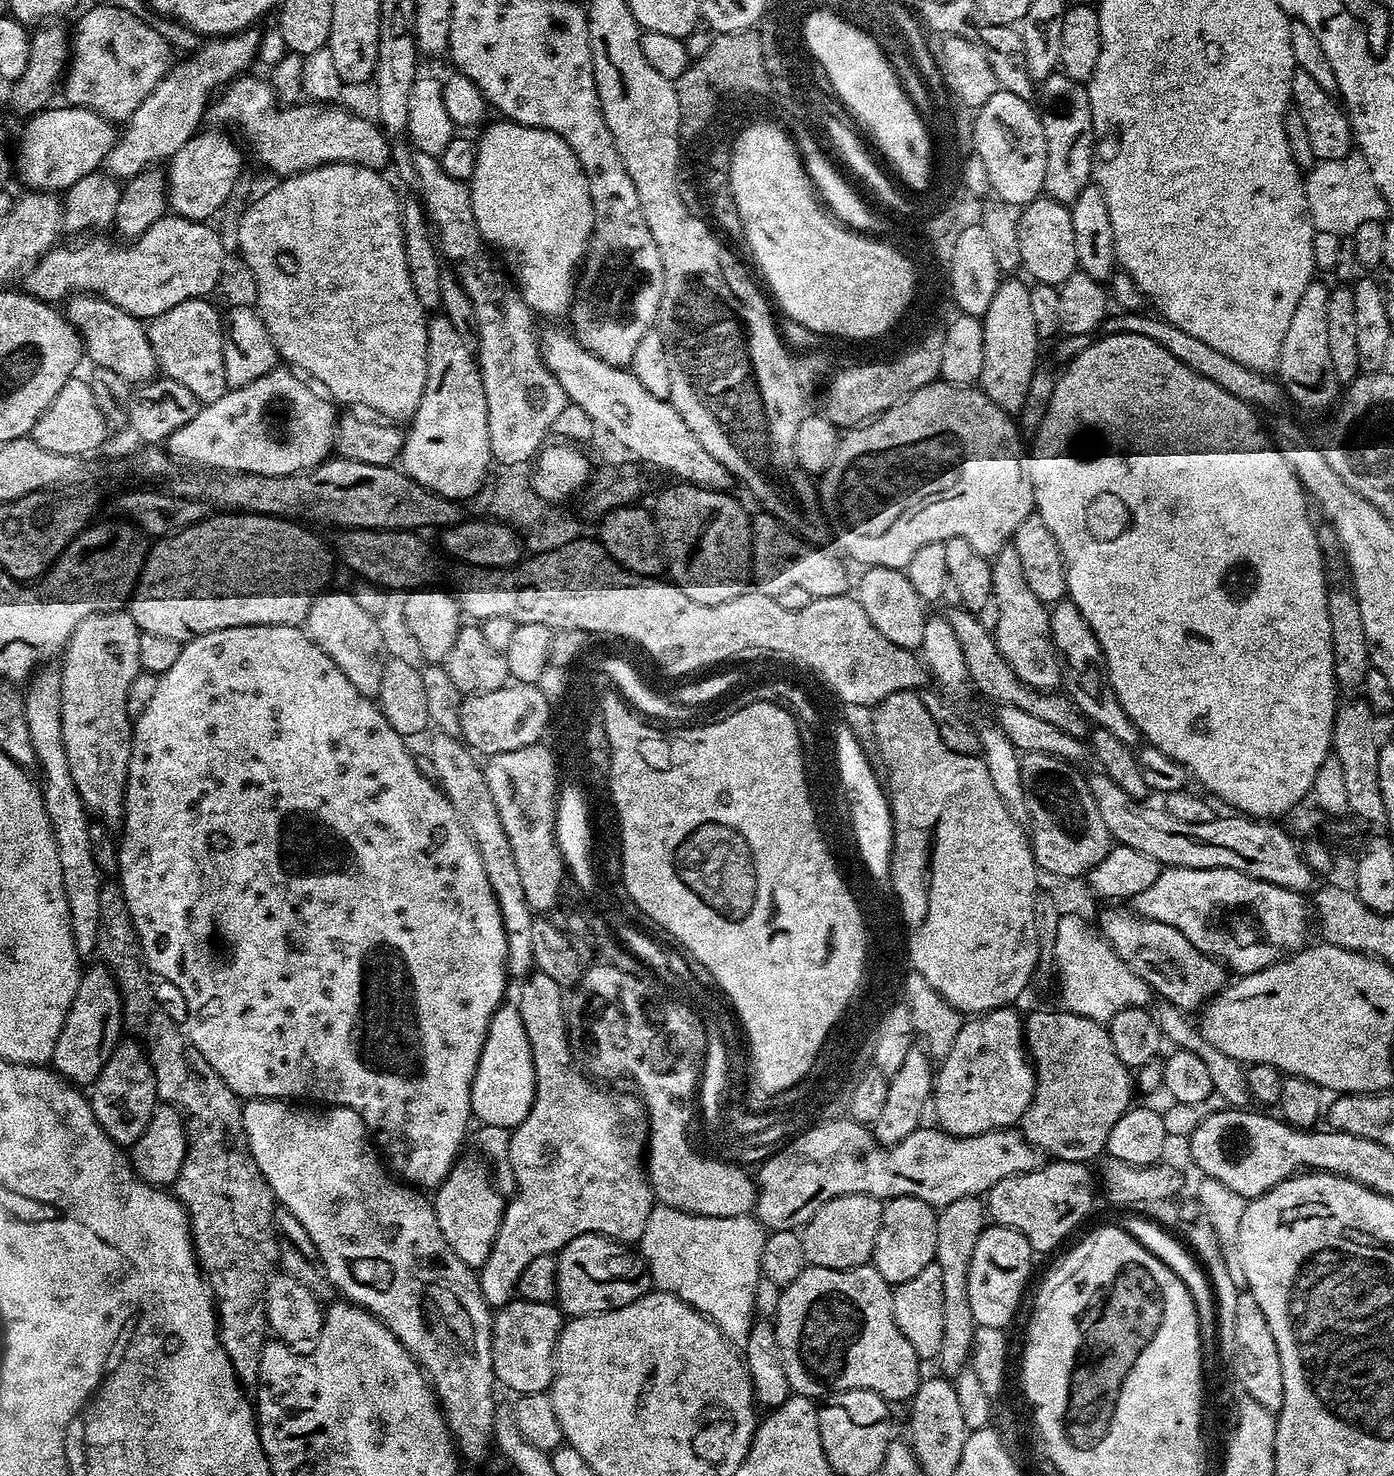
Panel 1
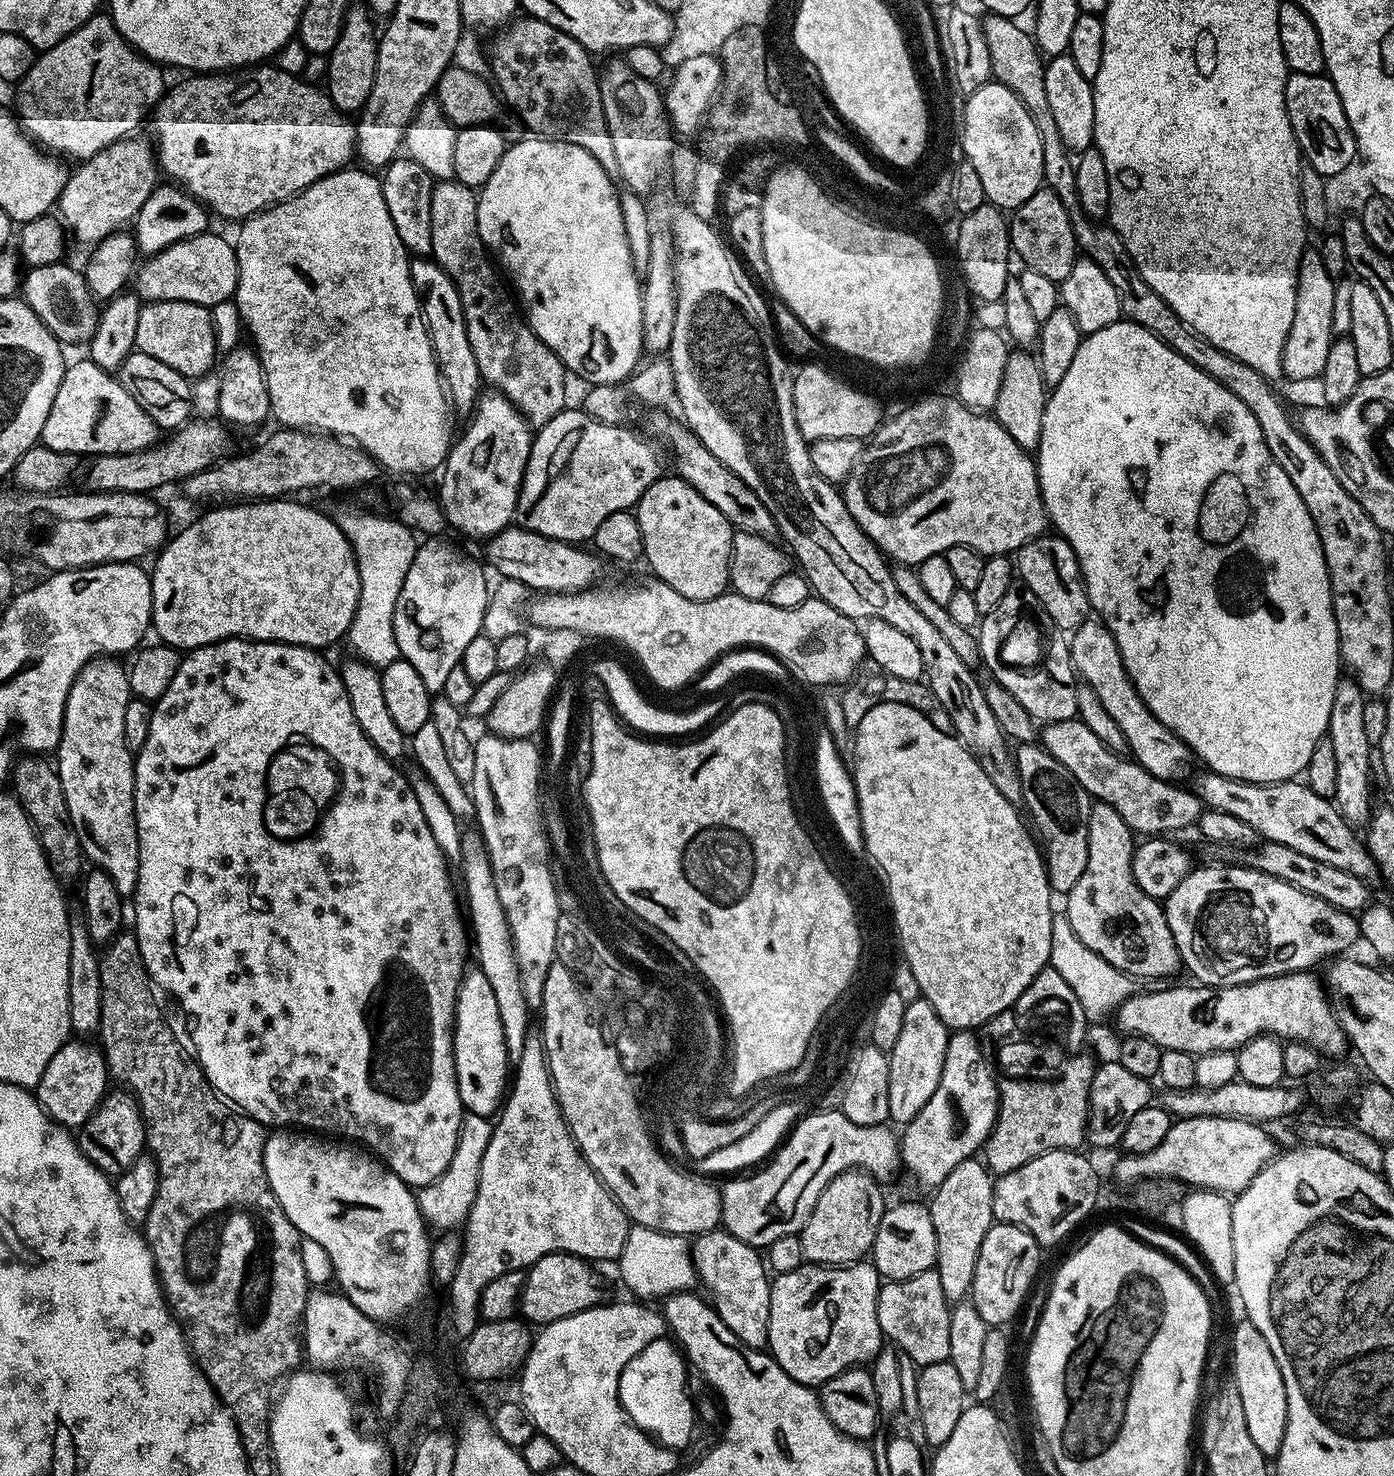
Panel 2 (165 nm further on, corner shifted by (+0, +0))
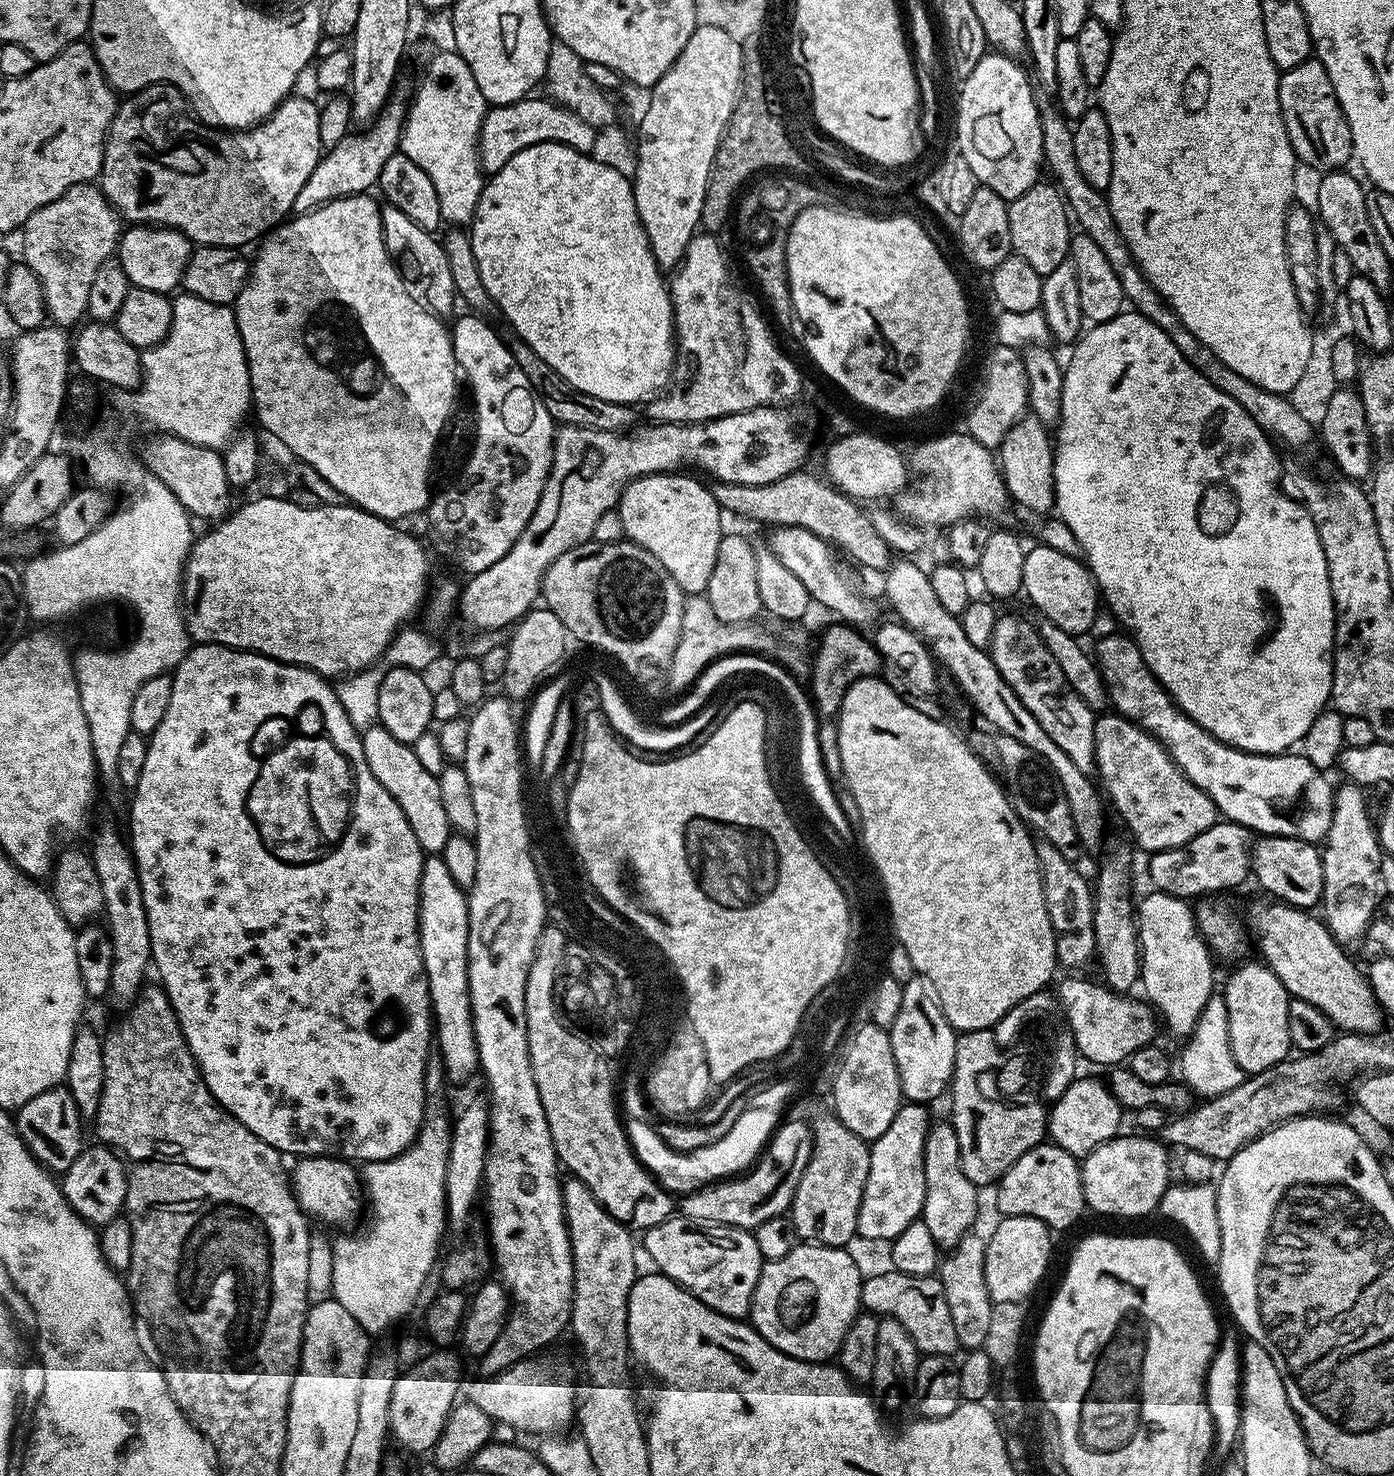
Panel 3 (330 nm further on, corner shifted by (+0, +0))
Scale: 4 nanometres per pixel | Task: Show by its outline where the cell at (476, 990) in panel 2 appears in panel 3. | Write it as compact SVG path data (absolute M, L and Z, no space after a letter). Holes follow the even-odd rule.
M436 854L425 859L420 879L420 949L428 979L428 999L432 1001L434 1040L444 1060L447 1079L460 1084L471 1078L480 1062L468 993L468 898L465 889L450 878L446 862Z

